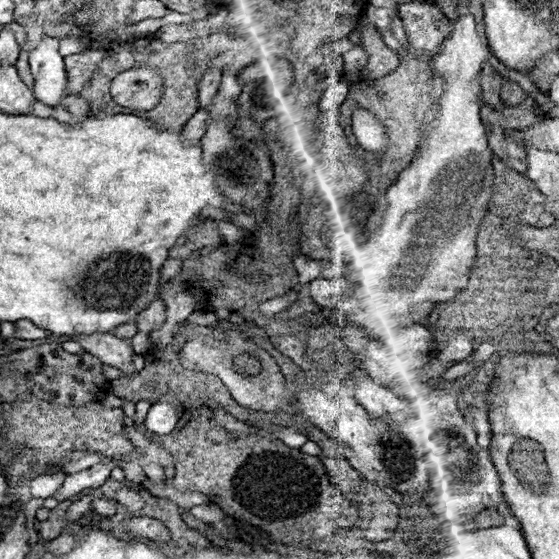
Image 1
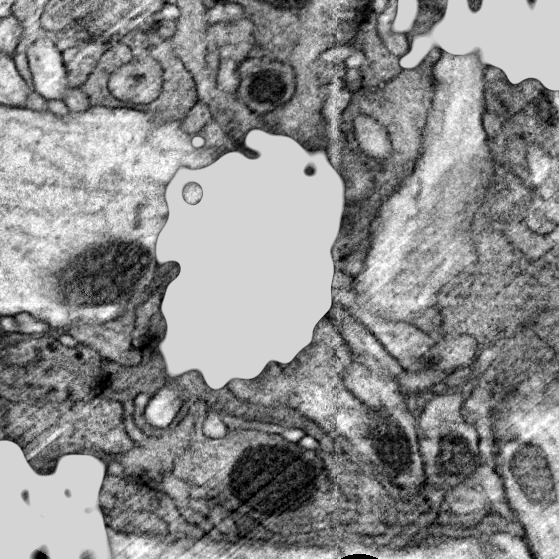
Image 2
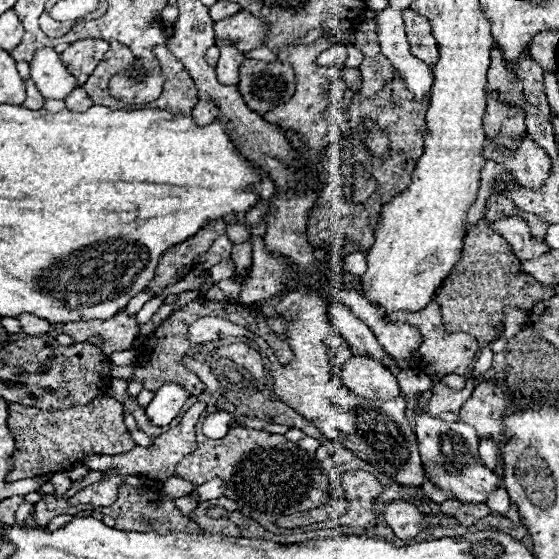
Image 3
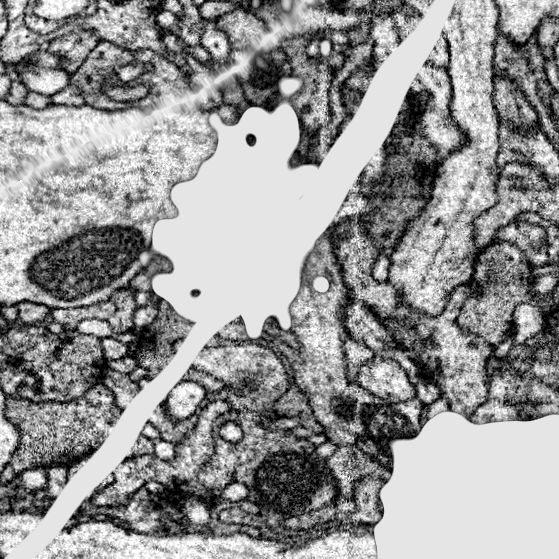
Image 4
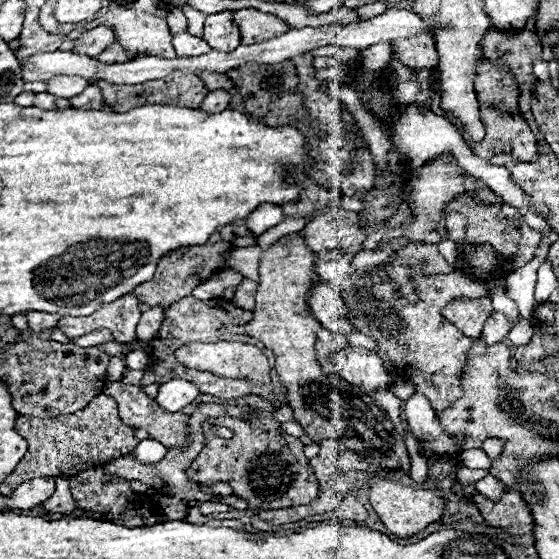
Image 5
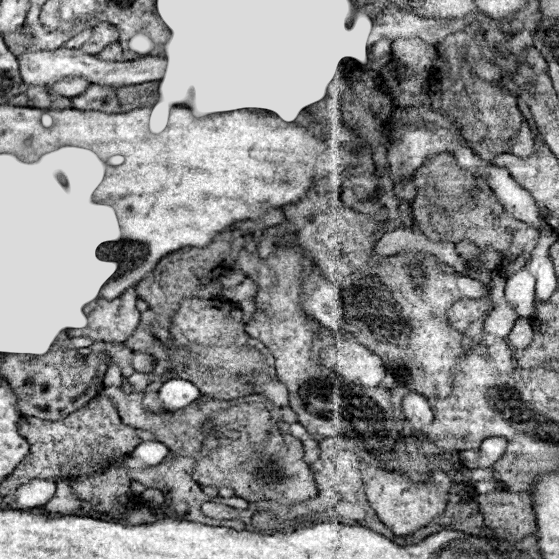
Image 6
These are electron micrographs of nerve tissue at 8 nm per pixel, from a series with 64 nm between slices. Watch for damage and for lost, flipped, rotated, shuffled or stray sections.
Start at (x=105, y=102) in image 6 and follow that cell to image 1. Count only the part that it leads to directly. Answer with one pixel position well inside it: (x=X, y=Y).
(x=75, y=105)

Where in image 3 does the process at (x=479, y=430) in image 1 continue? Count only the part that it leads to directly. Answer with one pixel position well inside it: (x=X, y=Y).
(x=489, y=451)

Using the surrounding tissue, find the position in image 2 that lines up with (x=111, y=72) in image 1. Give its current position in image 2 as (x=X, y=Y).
(x=109, y=66)

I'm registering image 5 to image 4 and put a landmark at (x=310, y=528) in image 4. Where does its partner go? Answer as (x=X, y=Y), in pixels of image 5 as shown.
(x=297, y=526)

